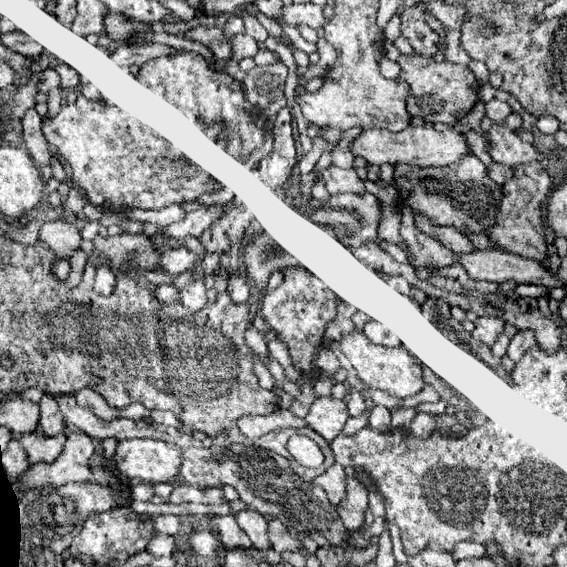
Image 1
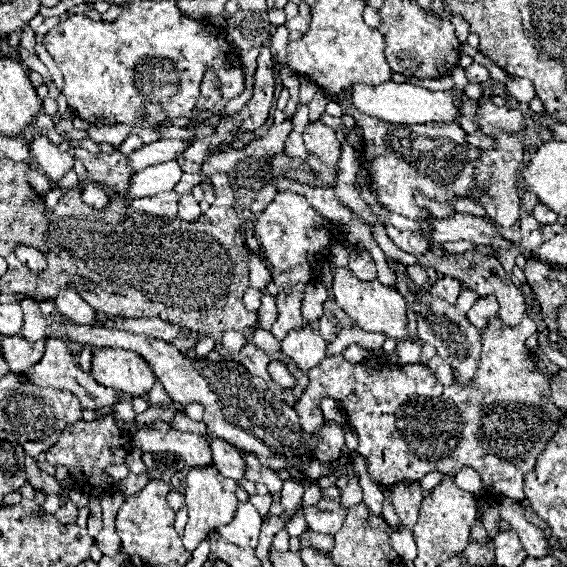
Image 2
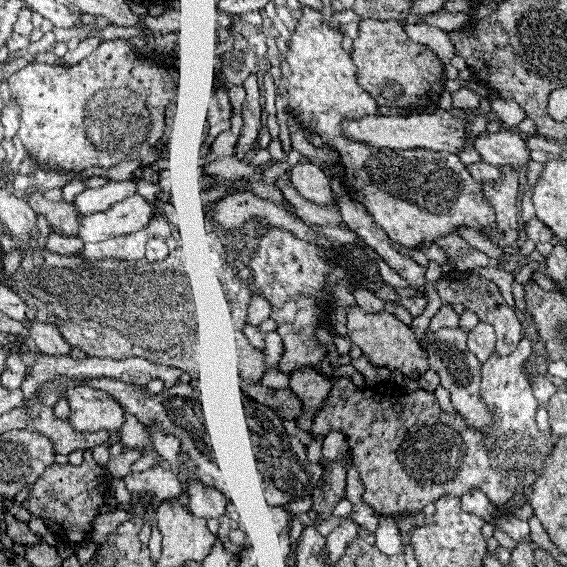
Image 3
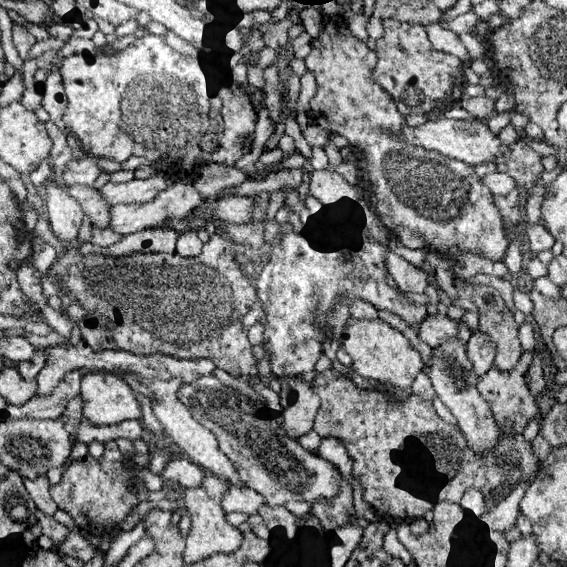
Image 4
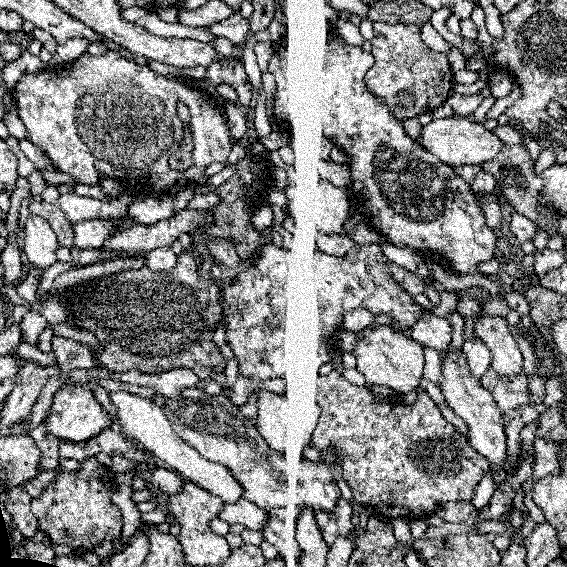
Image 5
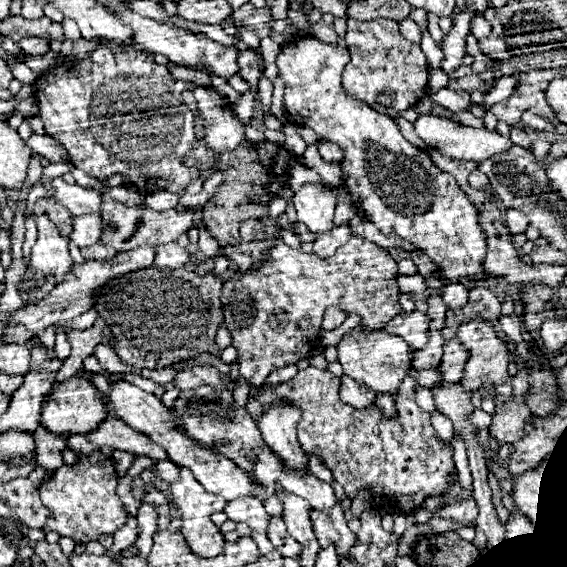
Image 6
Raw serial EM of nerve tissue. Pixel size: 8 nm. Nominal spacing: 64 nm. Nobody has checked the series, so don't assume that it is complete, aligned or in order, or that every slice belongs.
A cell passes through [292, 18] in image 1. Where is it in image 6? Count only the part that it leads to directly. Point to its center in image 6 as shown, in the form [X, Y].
[217, 11]

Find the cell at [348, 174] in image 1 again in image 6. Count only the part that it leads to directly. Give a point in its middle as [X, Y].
[316, 203]

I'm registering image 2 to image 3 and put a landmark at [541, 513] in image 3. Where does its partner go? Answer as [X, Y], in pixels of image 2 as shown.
[533, 490]

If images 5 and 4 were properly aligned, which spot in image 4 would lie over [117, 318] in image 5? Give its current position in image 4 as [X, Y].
[145, 304]

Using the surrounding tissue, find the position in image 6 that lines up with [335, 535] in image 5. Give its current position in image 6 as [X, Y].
[325, 530]

